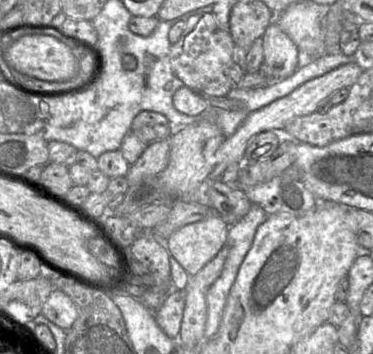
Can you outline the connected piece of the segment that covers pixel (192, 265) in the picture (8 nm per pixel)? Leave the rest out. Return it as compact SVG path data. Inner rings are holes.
M217 214L185 225L166 242L169 254L189 276L196 275L226 244L229 225Z

